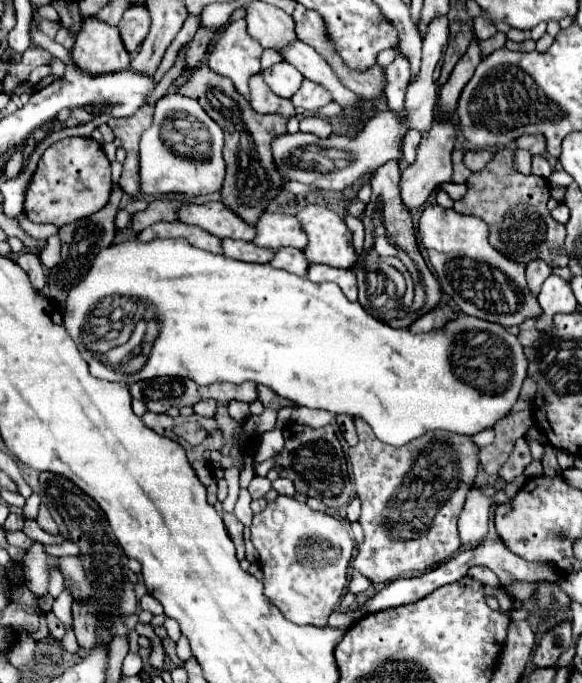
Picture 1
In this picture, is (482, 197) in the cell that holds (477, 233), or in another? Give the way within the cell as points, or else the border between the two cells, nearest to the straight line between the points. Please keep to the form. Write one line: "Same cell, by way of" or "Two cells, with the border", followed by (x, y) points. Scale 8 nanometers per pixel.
Two cells, with the border (453, 208), (463, 215), (474, 215), (483, 220), (484, 224), (488, 225), (488, 240), (491, 247), (499, 250), (508, 260), (526, 264)

